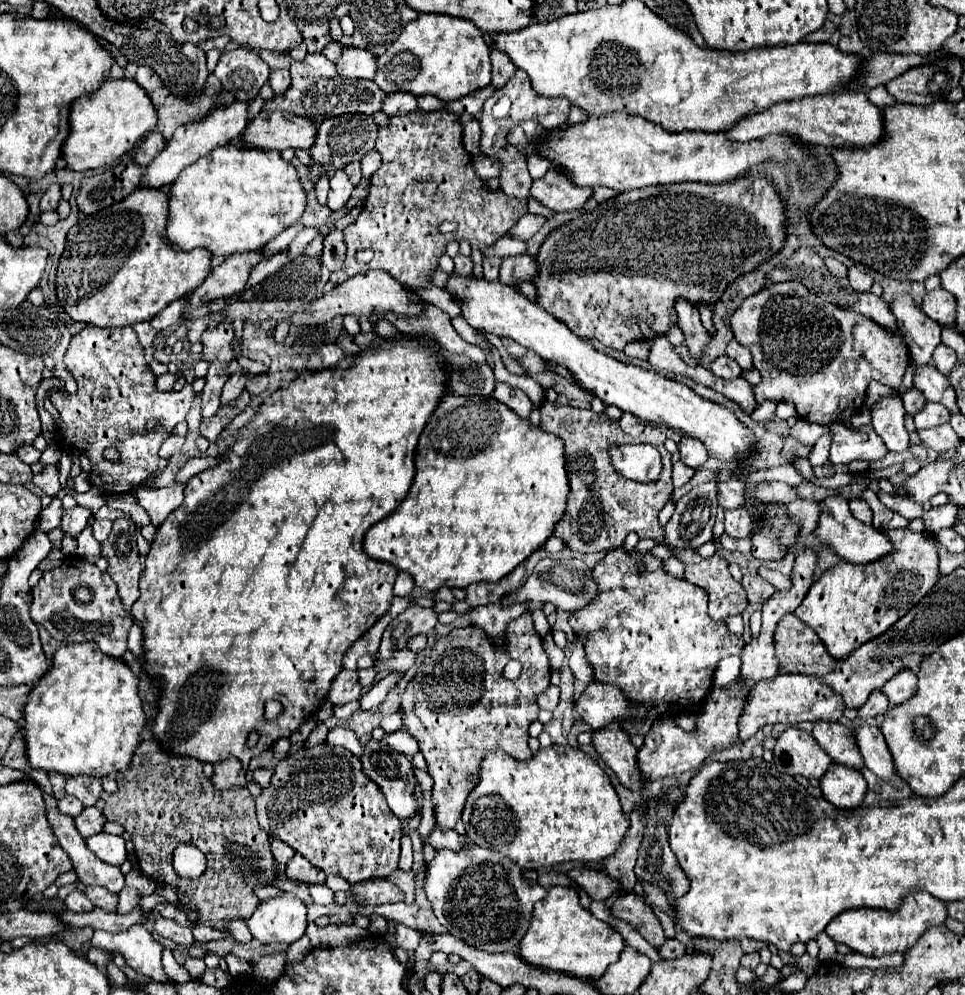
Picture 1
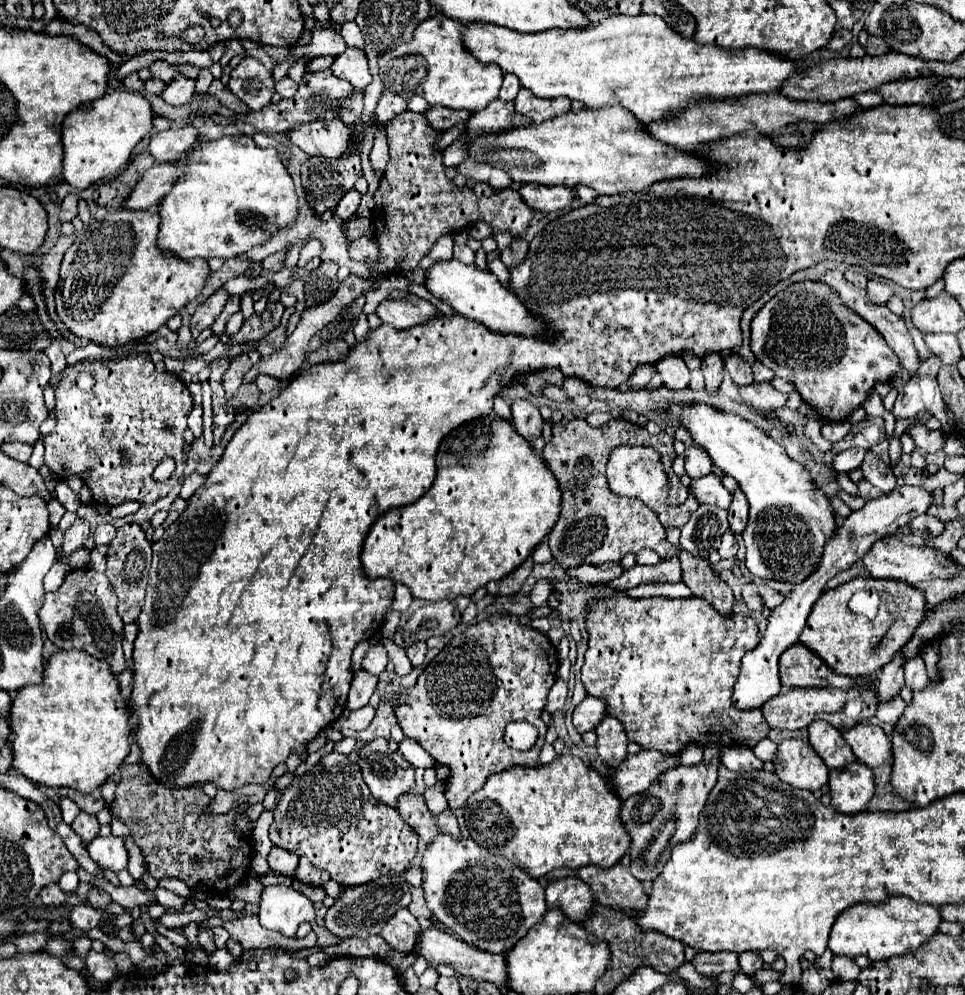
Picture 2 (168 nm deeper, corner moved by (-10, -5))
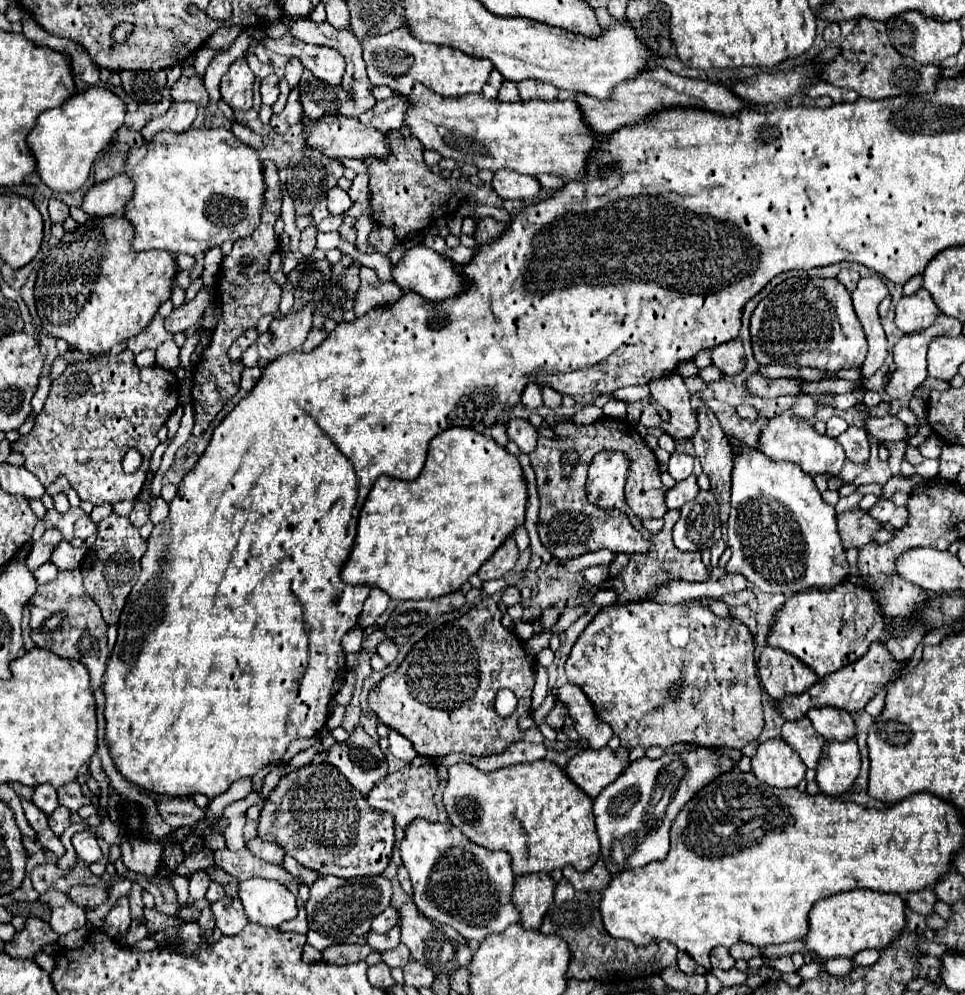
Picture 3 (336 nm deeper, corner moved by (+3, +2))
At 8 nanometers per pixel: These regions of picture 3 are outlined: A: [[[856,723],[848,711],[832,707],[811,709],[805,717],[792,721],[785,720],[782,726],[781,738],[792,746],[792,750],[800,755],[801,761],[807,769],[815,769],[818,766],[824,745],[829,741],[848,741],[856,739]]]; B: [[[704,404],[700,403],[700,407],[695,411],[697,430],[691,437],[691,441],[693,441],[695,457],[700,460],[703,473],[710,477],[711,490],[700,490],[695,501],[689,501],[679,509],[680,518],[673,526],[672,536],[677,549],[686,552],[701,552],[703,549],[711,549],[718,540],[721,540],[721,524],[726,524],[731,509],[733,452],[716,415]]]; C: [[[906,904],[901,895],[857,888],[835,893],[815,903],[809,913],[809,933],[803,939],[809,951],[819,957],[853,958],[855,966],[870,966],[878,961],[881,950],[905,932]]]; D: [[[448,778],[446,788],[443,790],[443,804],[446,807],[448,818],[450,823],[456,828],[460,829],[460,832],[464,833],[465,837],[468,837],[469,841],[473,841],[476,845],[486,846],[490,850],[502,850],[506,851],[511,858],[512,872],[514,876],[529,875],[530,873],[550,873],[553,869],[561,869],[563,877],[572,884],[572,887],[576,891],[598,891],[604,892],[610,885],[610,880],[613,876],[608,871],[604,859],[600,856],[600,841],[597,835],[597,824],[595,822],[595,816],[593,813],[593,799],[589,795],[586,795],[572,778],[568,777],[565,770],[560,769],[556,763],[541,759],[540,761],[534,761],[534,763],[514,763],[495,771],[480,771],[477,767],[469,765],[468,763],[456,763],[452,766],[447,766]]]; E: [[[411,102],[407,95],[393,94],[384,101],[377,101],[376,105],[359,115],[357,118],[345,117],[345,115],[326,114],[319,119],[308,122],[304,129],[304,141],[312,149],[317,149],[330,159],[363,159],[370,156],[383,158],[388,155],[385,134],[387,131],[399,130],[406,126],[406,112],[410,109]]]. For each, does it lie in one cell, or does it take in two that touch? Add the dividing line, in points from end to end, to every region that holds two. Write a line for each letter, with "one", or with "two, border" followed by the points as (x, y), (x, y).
A: two, border (807, 715), (813, 728), (827, 741)
B: two, border (711, 489), (718, 504), (718, 517), (721, 523)
C: two, border (880, 951), (877, 948), (864, 948), (853, 958)
D: two, border (600, 858), (584, 871), (578, 870), (571, 864), (566, 864), (561, 869)
E: two, border (356, 118), (370, 126), (384, 134)

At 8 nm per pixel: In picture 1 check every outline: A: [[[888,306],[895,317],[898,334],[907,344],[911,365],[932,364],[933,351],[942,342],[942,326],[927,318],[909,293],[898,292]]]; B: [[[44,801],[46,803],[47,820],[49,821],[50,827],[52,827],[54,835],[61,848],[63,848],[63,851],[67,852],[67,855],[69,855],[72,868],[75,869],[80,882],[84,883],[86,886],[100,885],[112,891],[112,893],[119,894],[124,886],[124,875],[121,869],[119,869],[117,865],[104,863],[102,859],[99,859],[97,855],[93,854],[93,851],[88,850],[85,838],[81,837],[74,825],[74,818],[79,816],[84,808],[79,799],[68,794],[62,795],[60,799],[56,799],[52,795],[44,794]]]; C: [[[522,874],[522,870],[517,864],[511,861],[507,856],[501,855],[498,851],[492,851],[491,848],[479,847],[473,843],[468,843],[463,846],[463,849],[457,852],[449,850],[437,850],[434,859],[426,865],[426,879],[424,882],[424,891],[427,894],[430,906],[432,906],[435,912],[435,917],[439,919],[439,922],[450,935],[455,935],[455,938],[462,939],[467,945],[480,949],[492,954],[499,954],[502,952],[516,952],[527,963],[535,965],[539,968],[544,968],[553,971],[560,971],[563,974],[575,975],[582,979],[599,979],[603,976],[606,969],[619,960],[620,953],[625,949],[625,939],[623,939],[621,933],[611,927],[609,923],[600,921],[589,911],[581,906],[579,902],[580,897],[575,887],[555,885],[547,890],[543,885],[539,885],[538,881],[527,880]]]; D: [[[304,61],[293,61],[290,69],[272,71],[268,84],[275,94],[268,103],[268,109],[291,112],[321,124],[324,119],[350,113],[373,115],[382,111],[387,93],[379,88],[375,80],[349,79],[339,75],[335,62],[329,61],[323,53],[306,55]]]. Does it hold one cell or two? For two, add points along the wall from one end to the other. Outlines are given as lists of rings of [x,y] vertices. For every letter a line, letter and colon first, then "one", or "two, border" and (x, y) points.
A: one
B: two, border (58, 799), (58, 810), (73, 818)
C: two, border (548, 890), (547, 894), (532, 907), (530, 924), (520, 939), (516, 951)
D: two, border (288, 69), (290, 85), (284, 92), (275, 96)

